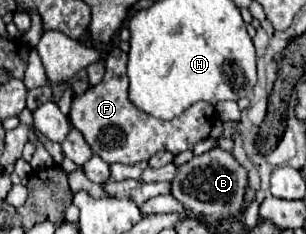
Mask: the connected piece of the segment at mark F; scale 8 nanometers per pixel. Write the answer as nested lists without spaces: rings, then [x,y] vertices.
[[[112,49],[106,59],[106,75],[100,85],[88,89],[84,95],[72,101],[70,121],[84,135],[86,143],[100,155],[106,163],[122,163],[136,165],[140,161],[148,161],[158,151],[170,151],[178,155],[182,151],[194,149],[194,145],[206,137],[210,137],[210,129],[216,121],[214,105],[200,101],[182,111],[178,117],[170,121],[156,119],[140,109],[136,109],[128,99],[128,75],[126,75],[128,55],[122,49]]]

